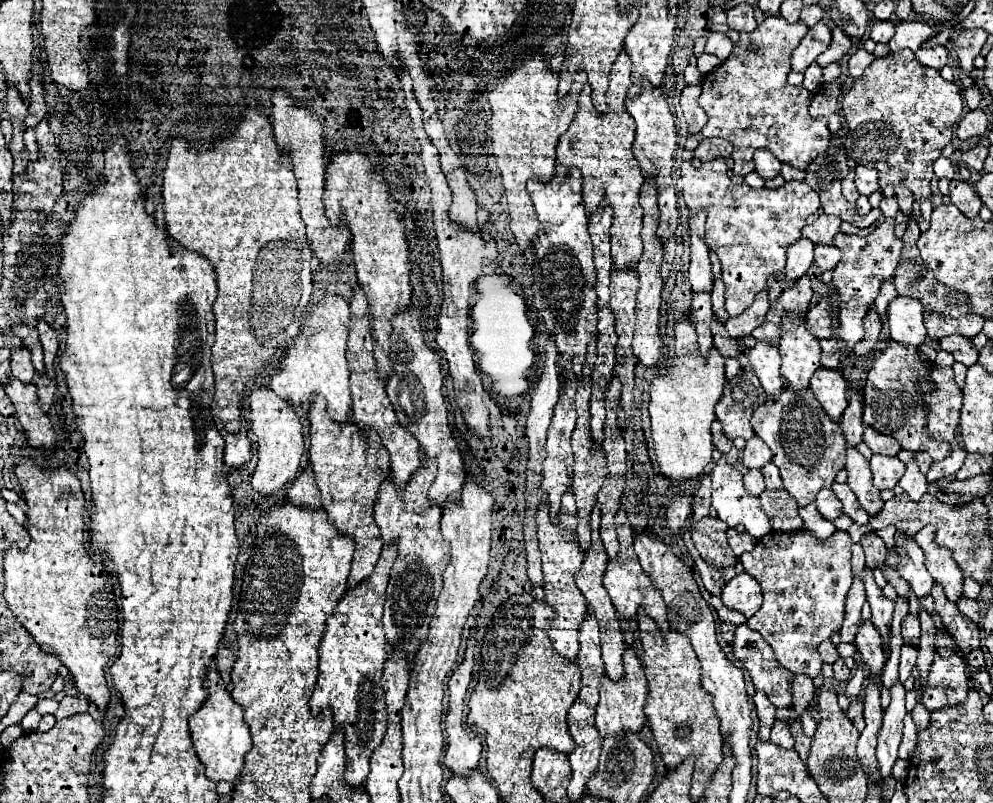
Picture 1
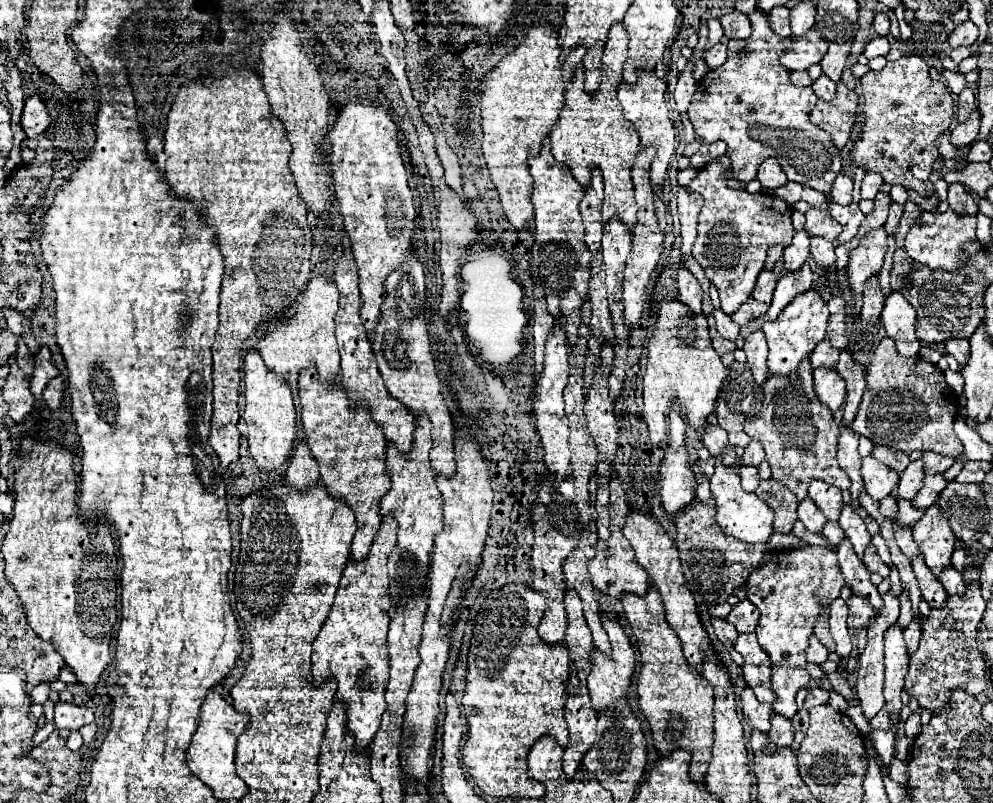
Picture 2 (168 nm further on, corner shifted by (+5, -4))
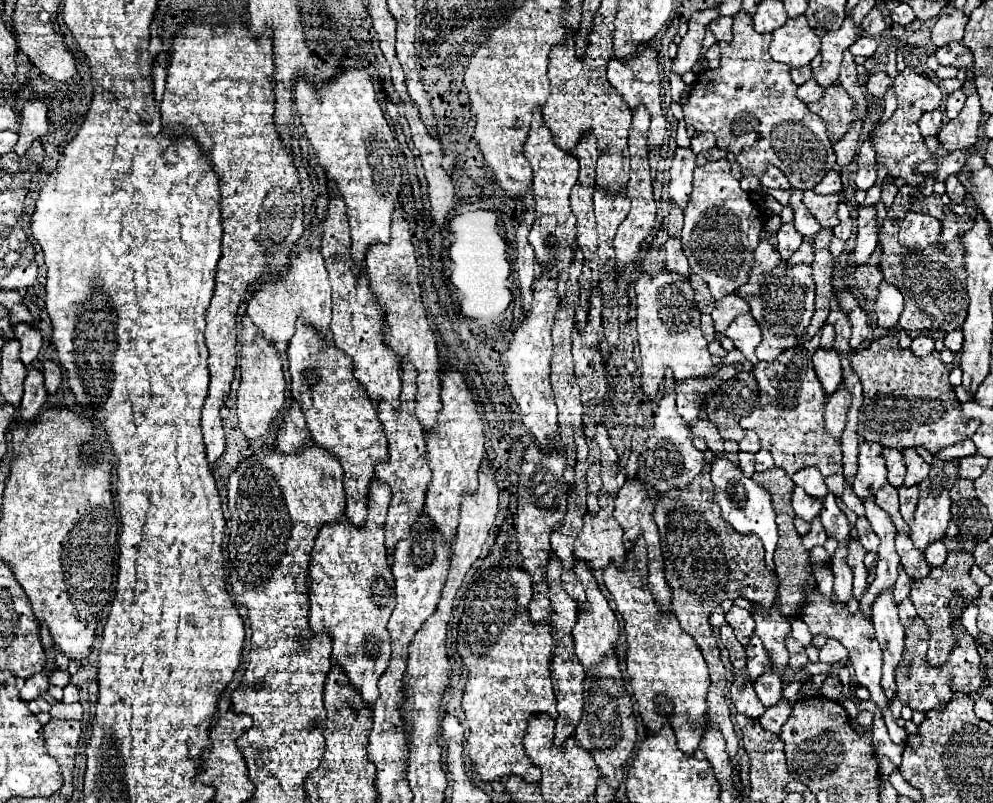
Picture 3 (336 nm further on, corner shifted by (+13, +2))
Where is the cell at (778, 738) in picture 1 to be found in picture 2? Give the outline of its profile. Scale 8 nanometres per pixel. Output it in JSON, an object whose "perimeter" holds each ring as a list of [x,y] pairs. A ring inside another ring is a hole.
{"perimeter":[[[774,713],[772,719],[770,719],[770,723],[772,723],[772,727],[768,731],[768,737],[772,739],[772,743],[778,745],[778,747],[790,747],[792,739],[794,739],[794,731],[792,731],[790,719]]]}

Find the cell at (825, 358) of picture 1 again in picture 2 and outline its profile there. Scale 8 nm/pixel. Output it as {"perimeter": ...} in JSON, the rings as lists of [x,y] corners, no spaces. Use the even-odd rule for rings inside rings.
{"perimeter":[[[824,339],[816,349],[814,353],[810,355],[810,363],[812,367],[828,367],[828,369],[834,369],[836,363],[838,363],[838,355],[840,355],[840,349],[834,349],[830,347],[828,339]]]}

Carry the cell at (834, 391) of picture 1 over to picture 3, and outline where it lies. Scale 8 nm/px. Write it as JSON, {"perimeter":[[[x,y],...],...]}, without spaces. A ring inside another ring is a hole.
{"perimeter":[[[818,349],[812,357],[816,375],[828,395],[832,395],[842,381],[842,365],[836,349]]]}

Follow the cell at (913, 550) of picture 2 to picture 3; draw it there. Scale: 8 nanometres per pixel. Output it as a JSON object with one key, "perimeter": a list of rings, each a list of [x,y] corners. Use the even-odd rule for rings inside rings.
{"perimeter":[[[884,485],[874,497],[876,497],[876,505],[882,507],[892,517],[896,531],[908,531],[908,525],[904,523],[900,509],[898,509],[898,491],[892,485]]]}

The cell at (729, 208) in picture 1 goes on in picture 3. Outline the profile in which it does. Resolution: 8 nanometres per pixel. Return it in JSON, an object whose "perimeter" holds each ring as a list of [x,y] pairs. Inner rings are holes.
{"perimeter":[[[728,159],[694,169],[694,189],[684,209],[682,247],[692,273],[698,273],[706,281],[716,301],[736,293],[738,287],[748,281],[764,221],[766,215],[760,211],[758,203],[754,203],[750,195],[740,189],[738,179],[732,177]]]}

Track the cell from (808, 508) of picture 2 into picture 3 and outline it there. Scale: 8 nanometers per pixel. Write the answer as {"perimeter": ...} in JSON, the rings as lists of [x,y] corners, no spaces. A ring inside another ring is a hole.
{"perimeter":[[[794,487],[792,493],[792,507],[796,511],[796,515],[804,521],[812,521],[814,517],[818,517],[818,511],[822,509],[822,501],[806,495],[806,491],[802,487]]]}

